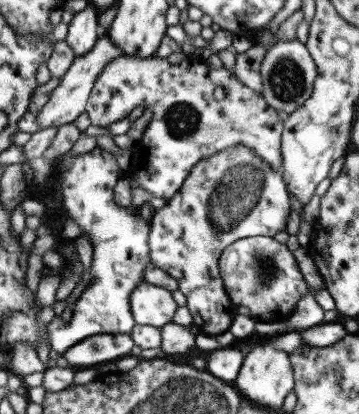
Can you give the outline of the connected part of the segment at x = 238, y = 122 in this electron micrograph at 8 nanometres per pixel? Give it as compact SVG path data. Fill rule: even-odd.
M120 56L114 57L94 80L88 96L85 112L90 120L90 130L94 127L108 127L112 122L118 121L135 107L141 106L143 109L150 108L152 117L150 123L146 125L146 155L148 159L142 161L142 167L134 176L138 188L151 193L158 199L172 198L182 186L186 175L190 169L204 157L210 157L218 151L242 143L246 145L256 157L260 157L272 171L278 171L281 165L280 137L282 133L283 121L279 120L275 109L270 107L260 94L253 89L248 89L240 83L226 69L210 69L202 63L188 63L181 61L171 65L166 59L156 56L152 58L139 59L136 57ZM222 89L223 99L218 99Z

